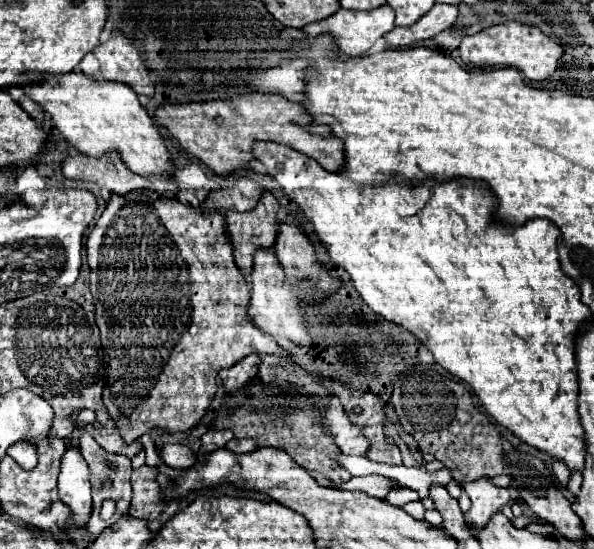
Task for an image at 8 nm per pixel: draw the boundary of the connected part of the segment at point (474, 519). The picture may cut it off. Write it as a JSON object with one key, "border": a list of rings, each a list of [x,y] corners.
{"border":[[[476,479],[474,483],[462,483],[462,489],[472,499],[470,511],[464,515],[472,527],[484,527],[490,515],[510,503],[510,489],[496,487],[490,479]]]}

